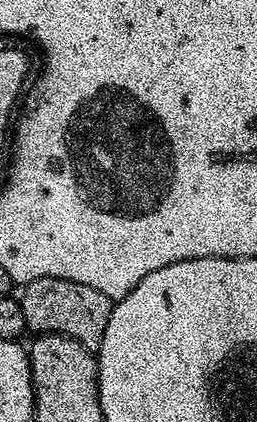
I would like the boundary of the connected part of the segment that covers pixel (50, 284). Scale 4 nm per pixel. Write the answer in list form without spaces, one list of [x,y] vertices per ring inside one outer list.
[[[40,278],[28,283],[25,290],[19,294],[19,301],[23,308],[23,320],[26,327],[34,335],[39,334],[62,334],[68,338],[75,339],[83,344],[88,350],[96,351],[103,340],[103,332],[107,332],[107,320],[113,310],[113,302],[103,292],[95,288],[87,288],[87,284],[75,284],[75,280],[63,280],[62,278]]]

